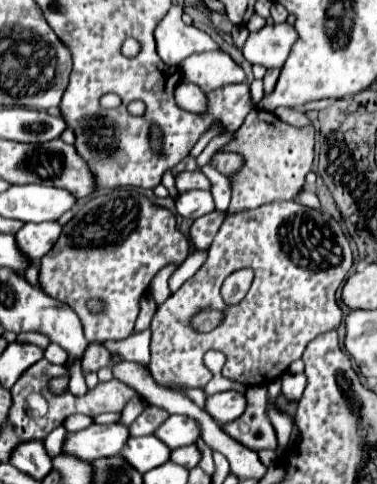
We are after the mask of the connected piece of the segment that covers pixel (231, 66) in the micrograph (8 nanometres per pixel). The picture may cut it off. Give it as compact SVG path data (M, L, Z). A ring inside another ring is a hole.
M225 51L197 53L181 61L179 69L183 79L199 85L203 93L245 81L245 71Z

